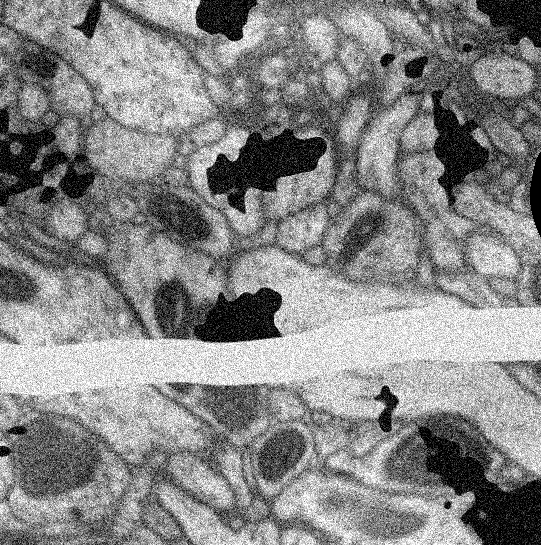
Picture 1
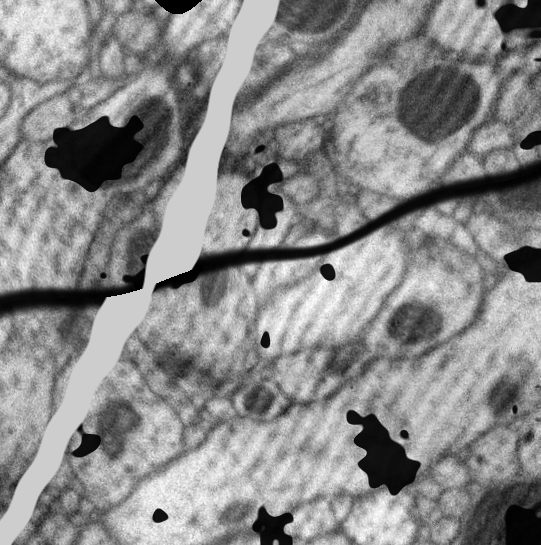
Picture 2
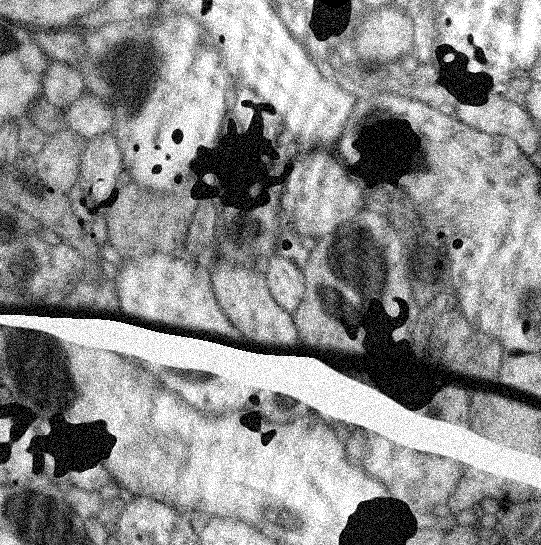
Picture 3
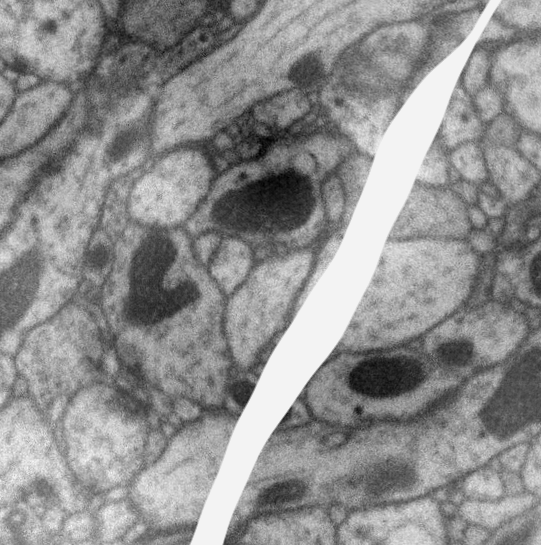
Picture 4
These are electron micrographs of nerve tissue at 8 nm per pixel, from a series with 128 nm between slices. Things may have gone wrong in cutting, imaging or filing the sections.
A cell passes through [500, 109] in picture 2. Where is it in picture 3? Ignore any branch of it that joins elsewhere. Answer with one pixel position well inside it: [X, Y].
[62, 84]

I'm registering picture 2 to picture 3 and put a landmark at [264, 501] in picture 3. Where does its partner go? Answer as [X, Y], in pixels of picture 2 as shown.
[277, 485]

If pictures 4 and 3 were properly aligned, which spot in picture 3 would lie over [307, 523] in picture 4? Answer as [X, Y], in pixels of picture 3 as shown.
[223, 535]

